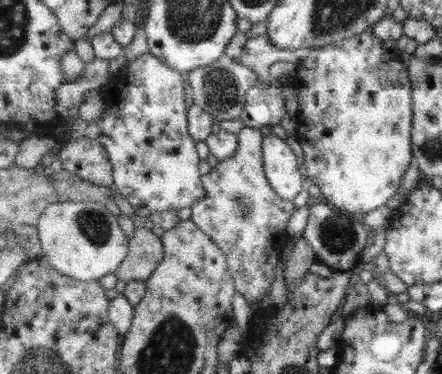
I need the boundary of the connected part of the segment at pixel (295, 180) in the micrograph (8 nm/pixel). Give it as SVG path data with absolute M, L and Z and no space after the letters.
M271 134L265 137L263 140L263 164L269 183L282 198L292 201L298 196L298 192L304 190L305 186L302 185L302 182L305 181L305 178L300 172L298 158L286 140Z

